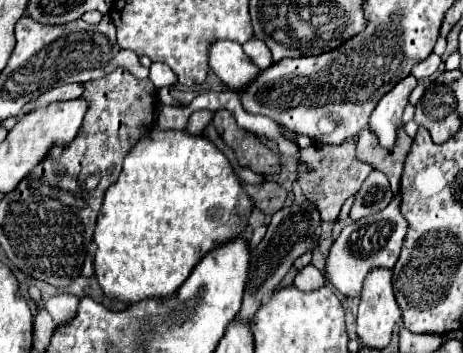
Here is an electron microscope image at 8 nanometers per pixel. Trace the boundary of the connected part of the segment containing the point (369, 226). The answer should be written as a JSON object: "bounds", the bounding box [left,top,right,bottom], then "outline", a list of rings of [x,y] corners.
{"bounds":[326,195,408,295],"outline":[[[394,195],[386,209],[380,209],[360,221],[350,223],[342,229],[338,239],[334,241],[328,261],[326,261],[326,275],[328,281],[342,293],[342,295],[360,295],[362,281],[372,267],[394,267],[400,255],[400,247],[404,243],[408,223],[400,211],[400,195]]]}

